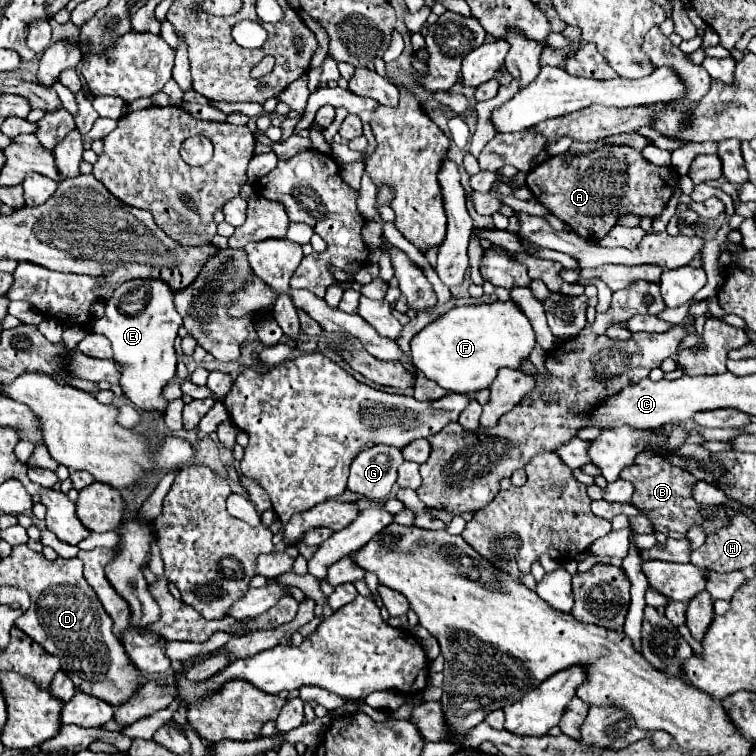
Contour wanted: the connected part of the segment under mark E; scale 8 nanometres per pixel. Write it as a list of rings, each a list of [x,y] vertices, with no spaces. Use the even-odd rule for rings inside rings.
[[[154,279],[126,281],[106,301],[104,317],[94,321],[92,331],[102,333],[112,341],[114,361],[122,367],[120,387],[136,407],[166,411],[168,401],[162,397],[162,387],[176,375],[174,339],[180,327],[182,317],[174,305],[174,291],[166,281]]]

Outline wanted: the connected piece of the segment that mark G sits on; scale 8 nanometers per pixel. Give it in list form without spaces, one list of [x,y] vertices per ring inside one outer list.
[[[374,445],[362,451],[350,465],[348,489],[362,493],[368,499],[386,501],[402,461],[404,457],[396,447]]]

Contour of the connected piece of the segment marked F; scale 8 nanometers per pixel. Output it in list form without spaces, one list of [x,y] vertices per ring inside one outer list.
[[[494,301],[488,305],[454,307],[424,327],[410,341],[412,363],[424,377],[454,393],[478,393],[492,385],[498,369],[520,369],[536,347],[536,333],[530,319],[514,301]]]

